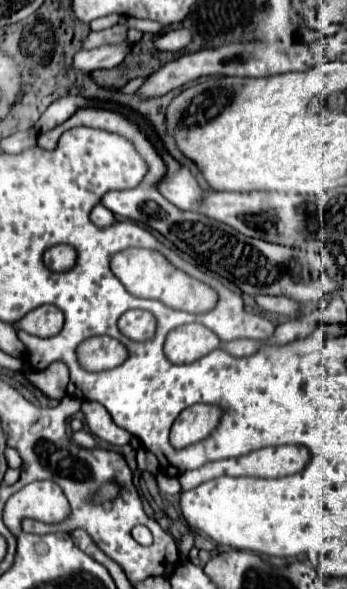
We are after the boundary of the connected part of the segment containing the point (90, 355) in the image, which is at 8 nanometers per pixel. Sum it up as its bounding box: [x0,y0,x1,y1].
[77,337,128,371]

